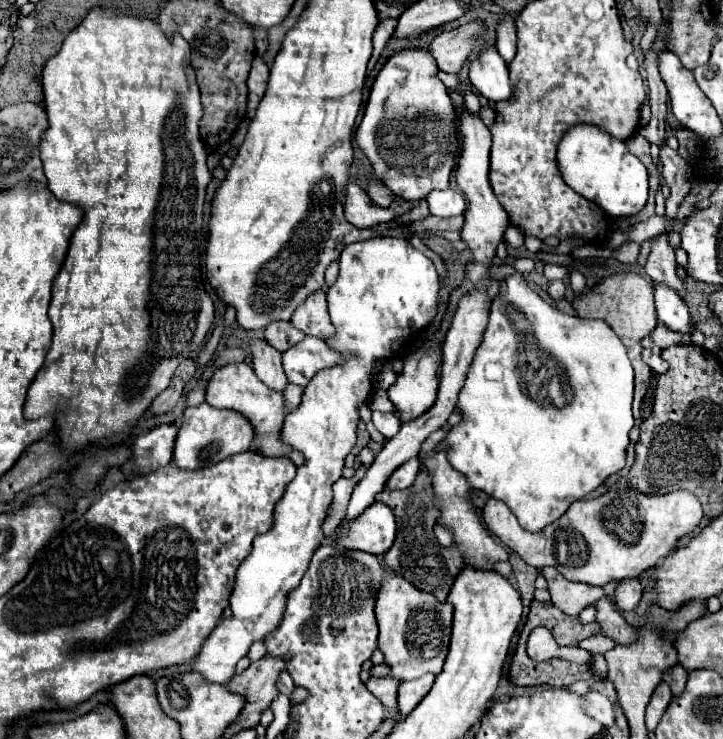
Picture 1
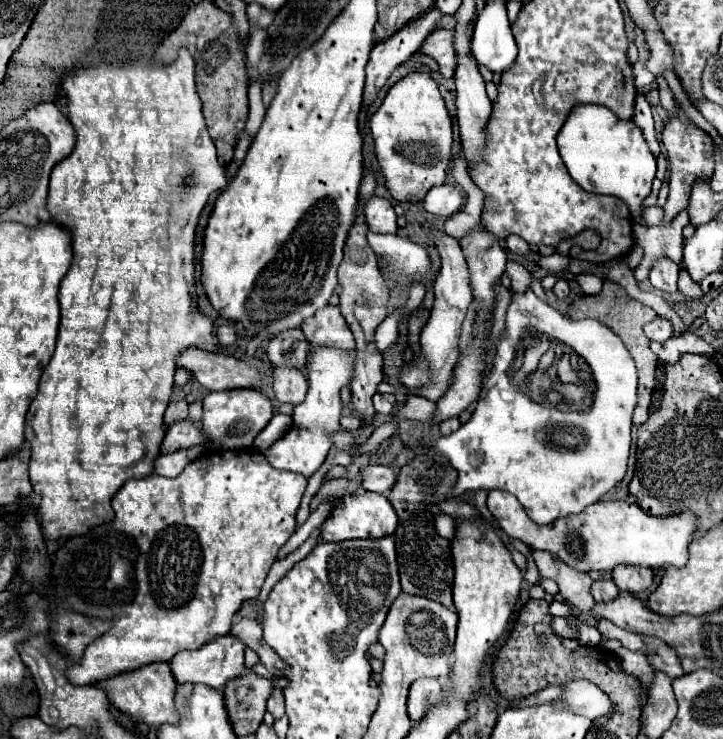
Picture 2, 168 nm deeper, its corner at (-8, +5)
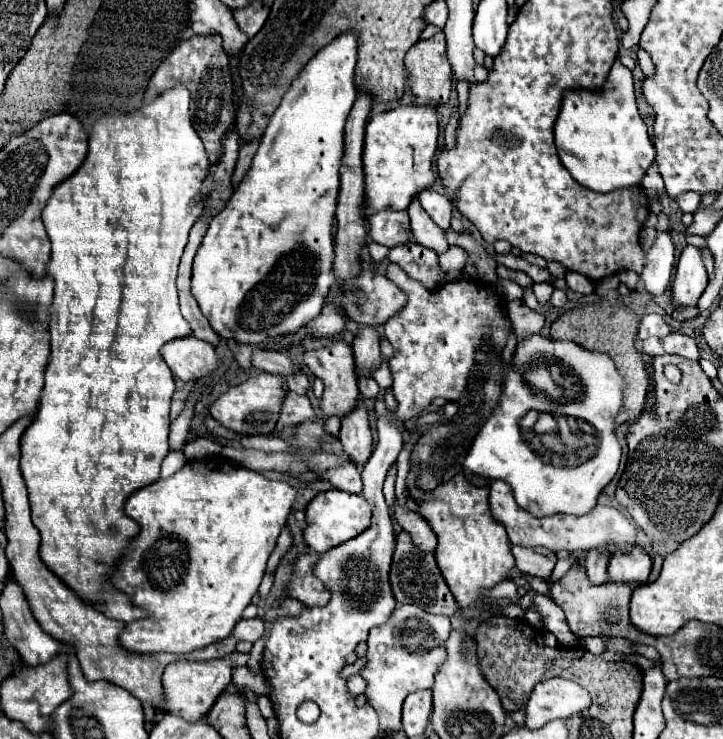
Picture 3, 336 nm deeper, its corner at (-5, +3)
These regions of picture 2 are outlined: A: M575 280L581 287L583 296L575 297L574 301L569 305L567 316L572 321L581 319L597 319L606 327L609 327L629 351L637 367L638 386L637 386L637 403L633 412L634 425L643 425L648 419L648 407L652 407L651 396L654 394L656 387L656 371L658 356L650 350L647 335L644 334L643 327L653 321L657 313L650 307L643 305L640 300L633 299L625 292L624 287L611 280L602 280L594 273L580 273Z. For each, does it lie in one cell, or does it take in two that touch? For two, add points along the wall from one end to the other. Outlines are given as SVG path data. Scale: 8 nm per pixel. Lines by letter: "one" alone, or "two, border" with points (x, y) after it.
A: two, border (603, 280), (600, 290), (593, 294), (584, 295)

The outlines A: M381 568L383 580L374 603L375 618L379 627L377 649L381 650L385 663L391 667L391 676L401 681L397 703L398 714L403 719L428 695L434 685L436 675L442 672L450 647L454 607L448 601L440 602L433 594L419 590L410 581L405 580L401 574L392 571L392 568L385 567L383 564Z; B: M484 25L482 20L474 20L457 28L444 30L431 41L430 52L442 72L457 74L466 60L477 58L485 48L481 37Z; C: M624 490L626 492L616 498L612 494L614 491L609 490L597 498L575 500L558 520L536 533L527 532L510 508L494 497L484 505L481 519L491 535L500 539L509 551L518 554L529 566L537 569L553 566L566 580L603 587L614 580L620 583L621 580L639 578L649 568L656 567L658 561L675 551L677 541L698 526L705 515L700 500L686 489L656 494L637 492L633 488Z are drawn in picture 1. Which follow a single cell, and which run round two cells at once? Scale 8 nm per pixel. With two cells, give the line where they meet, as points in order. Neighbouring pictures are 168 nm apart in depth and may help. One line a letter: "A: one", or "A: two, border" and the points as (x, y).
A: two, border (435, 675), (431, 672), (426, 672), (418, 677), (401, 681)
B: one
C: one

